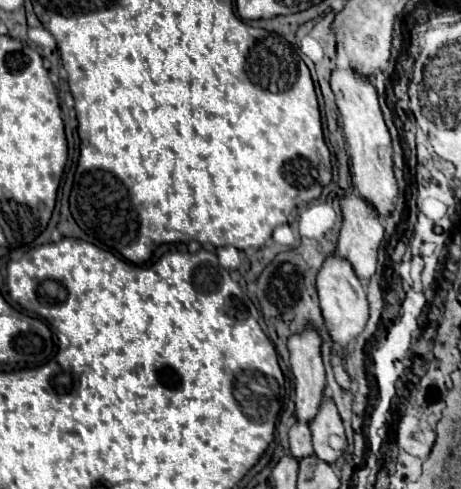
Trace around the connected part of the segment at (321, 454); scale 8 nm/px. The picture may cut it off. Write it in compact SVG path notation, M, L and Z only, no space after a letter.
M326 397L318 415L310 423L314 455L324 463L334 465L336 459L346 451L346 435L342 427L342 419L334 407L334 403Z

